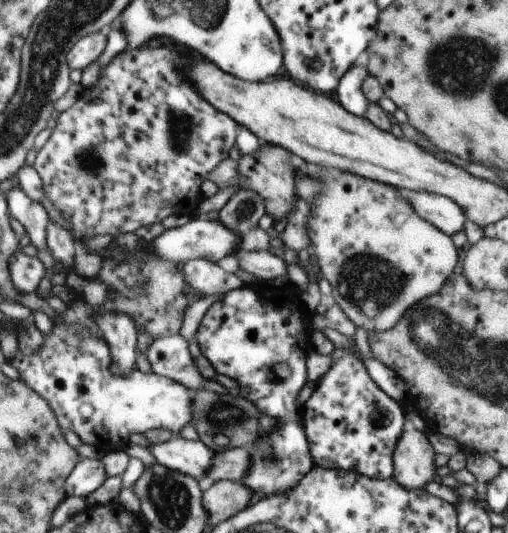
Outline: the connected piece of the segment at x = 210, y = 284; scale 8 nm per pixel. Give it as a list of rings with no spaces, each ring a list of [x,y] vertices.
[[[191,260],[185,265],[185,272],[194,290],[202,292],[202,297],[223,295],[246,285],[242,276],[228,272],[210,260]]]

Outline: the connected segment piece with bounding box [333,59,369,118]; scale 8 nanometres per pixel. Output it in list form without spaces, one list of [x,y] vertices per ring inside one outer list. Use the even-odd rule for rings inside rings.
[[[362,59],[350,67],[348,74],[340,80],[340,86],[334,92],[333,97],[340,101],[354,116],[365,117],[369,100],[362,92],[362,83],[369,75],[365,61]]]

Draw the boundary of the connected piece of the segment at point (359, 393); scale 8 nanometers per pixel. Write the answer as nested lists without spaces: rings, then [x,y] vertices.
[[[334,348],[331,358],[328,372],[315,382],[314,392],[301,408],[316,466],[392,479],[393,459],[404,426],[402,406],[376,386],[364,362],[350,350]]]

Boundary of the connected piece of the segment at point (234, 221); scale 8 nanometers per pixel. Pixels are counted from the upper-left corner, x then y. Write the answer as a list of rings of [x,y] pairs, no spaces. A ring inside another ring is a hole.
[[[242,188],[229,200],[228,206],[220,212],[220,220],[241,238],[260,226],[260,220],[266,216],[267,204],[262,194]]]

